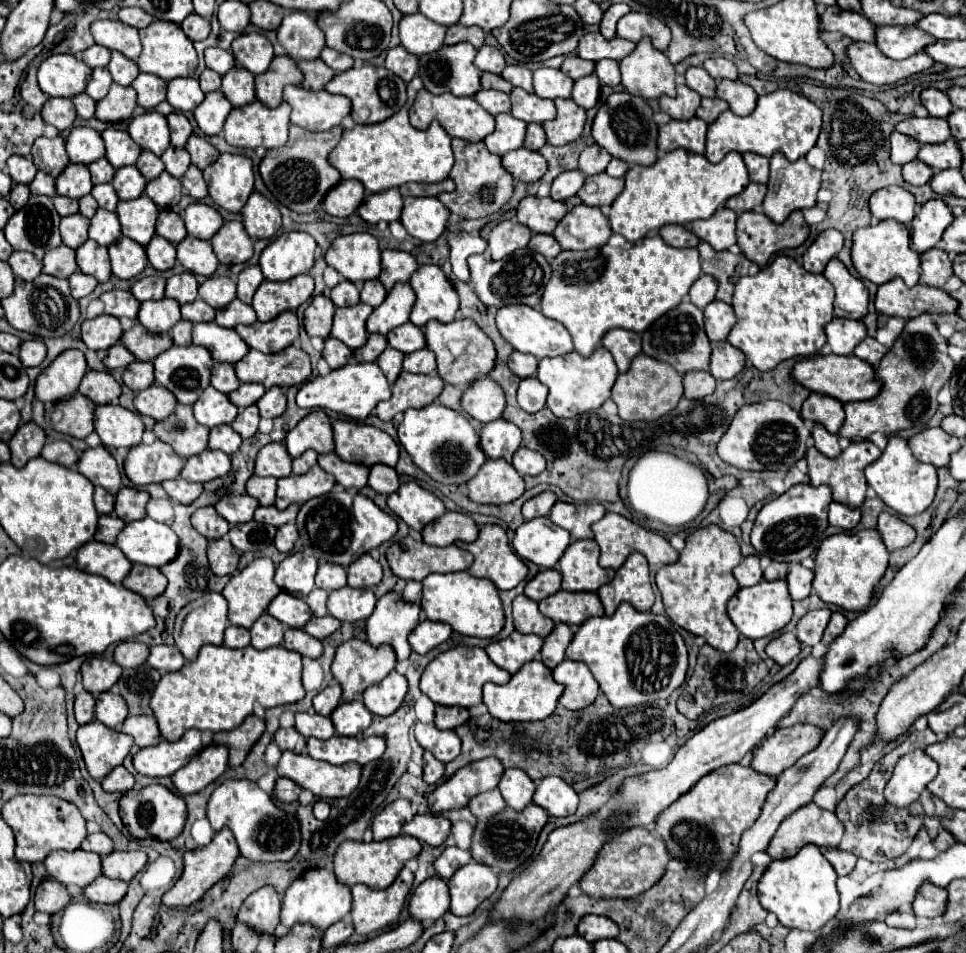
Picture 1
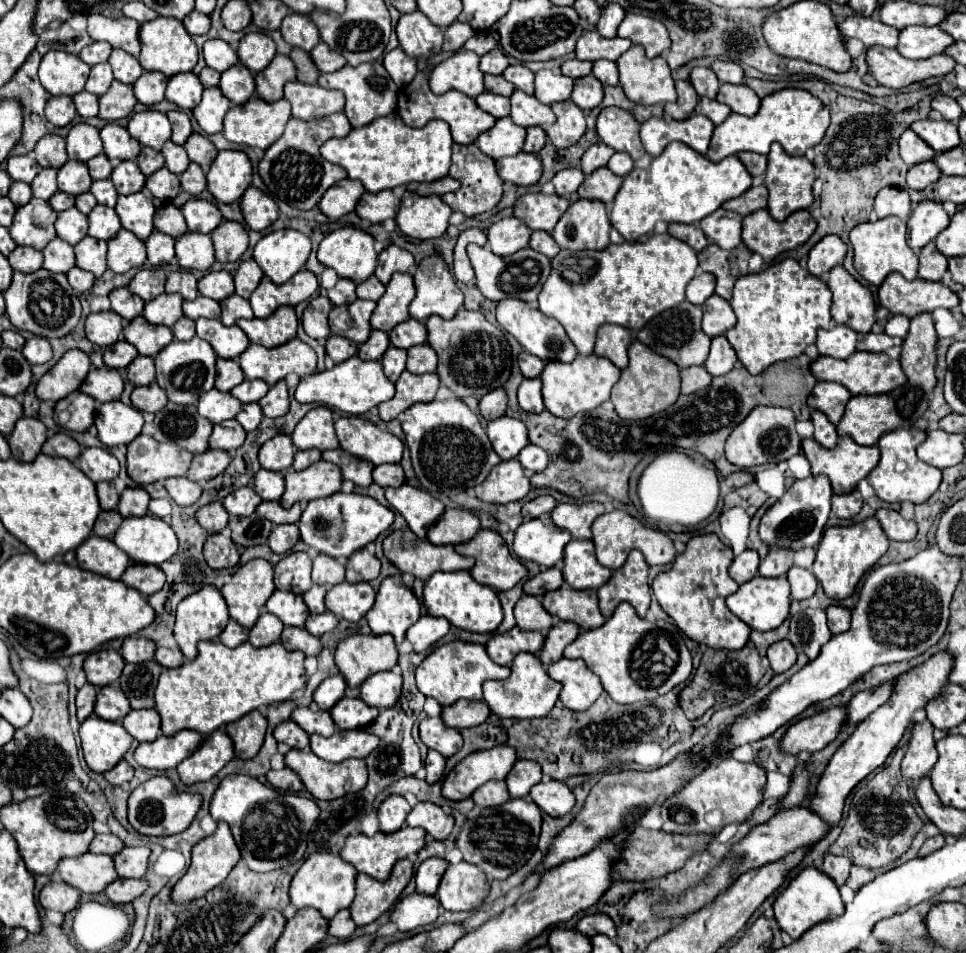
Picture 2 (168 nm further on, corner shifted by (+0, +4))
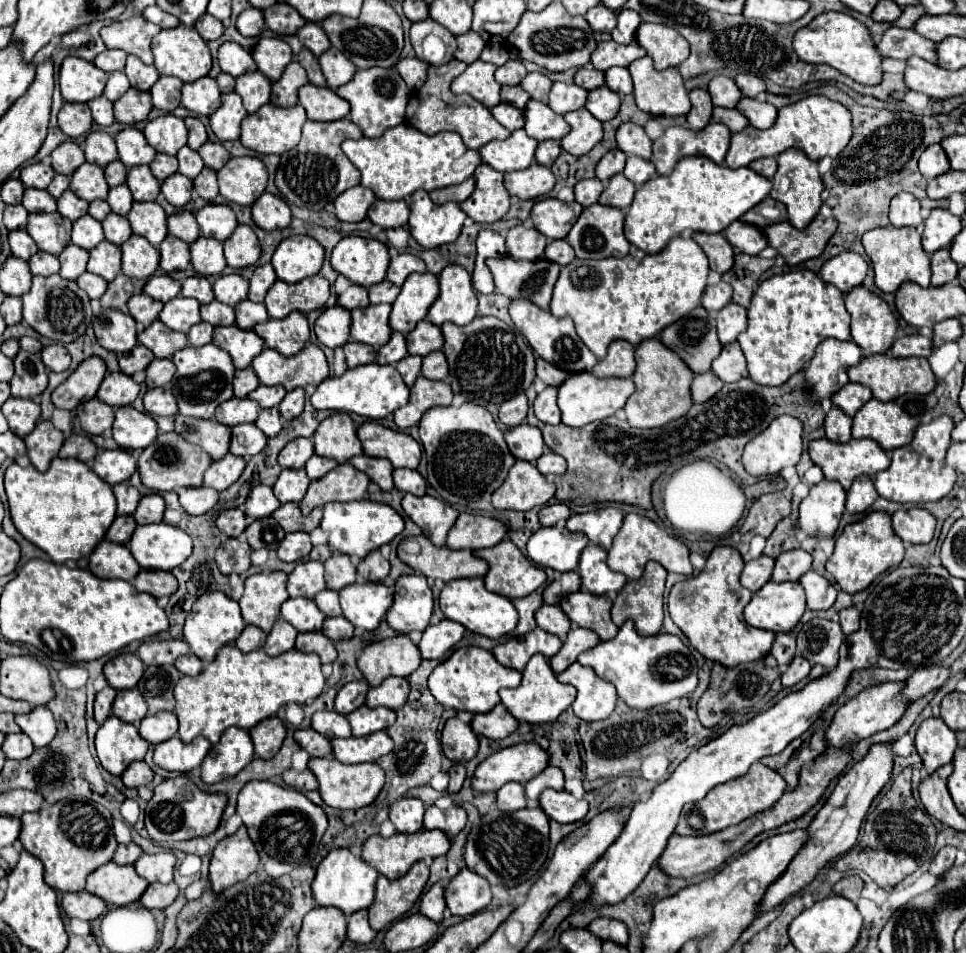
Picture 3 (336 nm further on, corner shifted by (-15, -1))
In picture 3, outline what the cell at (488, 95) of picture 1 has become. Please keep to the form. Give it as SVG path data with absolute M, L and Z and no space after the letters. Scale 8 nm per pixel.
M499 103L497 107L491 109L493 117L509 131L517 131L525 125L525 117L523 117L523 111L515 109L513 105L507 105L507 103Z

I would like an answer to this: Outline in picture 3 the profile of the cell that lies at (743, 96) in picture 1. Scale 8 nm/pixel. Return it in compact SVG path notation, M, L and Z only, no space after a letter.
M743 97L737 109L749 119L749 125L755 129L769 129L777 119L777 109L765 101Z

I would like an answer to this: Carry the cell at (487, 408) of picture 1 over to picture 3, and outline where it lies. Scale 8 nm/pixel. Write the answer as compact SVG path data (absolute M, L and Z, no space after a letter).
M519 393L519 397L513 397L505 401L499 409L499 421L507 427L517 427L525 423L527 417L527 397L525 393Z

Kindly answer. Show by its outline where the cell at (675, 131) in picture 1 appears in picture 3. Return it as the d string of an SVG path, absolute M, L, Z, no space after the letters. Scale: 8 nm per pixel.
M711 121L707 129L693 131L687 127L667 127L663 137L653 143L651 163L657 175L669 175L675 163L689 155L703 155L715 163L723 163L729 149L731 131L723 123Z

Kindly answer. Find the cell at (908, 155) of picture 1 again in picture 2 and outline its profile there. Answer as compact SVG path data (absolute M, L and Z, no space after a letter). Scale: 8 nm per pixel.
M906 130L900 136L898 146L900 146L900 158L908 166L914 166L914 164L918 164L922 160L932 160L932 156L934 156L932 148L928 148L928 144L924 140L920 140L912 130Z

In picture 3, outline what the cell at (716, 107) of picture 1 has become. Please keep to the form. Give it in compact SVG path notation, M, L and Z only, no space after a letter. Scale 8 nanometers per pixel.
M723 107L713 109L713 121L727 125L731 129L731 133L739 133L749 125L747 117L743 117L737 109L723 109Z

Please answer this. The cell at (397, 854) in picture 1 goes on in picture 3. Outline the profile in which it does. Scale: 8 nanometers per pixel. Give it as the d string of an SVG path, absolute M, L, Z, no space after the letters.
M421 829L413 835L403 835L403 833L395 833L391 837L381 837L381 835L371 835L365 843L363 843L363 859L375 867L381 875L385 875L387 879L399 879L403 877L413 863L417 863L419 859L425 859L425 857L441 857L449 851L451 847L451 841L445 833L439 833L439 831L427 831L427 829Z

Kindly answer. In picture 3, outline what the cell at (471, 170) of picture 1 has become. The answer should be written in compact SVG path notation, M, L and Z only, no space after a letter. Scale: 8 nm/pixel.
M479 165L473 177L477 181L475 191L459 207L477 223L495 223L503 219L509 211L509 193L503 185L503 173L489 165Z

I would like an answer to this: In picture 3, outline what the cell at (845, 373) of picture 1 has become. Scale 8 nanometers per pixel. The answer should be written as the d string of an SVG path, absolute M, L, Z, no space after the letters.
M889 355L863 357L855 367L849 369L849 381L869 387L873 391L873 397L879 401L893 401L907 393L927 395L937 387L937 379L929 367L929 361L919 357L907 357L907 359L895 359Z

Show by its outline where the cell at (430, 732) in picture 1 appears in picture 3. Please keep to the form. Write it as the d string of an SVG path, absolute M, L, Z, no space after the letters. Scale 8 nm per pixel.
M453 717L443 727L441 745L443 745L443 753L447 759L457 761L457 763L465 763L477 755L479 741L477 741L477 735L473 733L471 725Z

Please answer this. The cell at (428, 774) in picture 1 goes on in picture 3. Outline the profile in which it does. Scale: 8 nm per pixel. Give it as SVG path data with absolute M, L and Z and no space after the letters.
M457 763L457 765L453 765L453 767L451 767L449 775L451 775L451 781L449 781L449 789L447 789L447 793L449 793L449 795L459 793L459 791L461 791L461 787L463 787L463 781L465 781L465 777L467 777L465 767Z

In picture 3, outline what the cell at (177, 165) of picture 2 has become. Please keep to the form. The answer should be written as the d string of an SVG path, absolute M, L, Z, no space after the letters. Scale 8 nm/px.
M187 145L181 147L181 151L177 153L177 159L179 159L179 173L189 177L189 179L195 179L201 173L201 169L205 167L203 159L199 157L199 153L189 149Z

